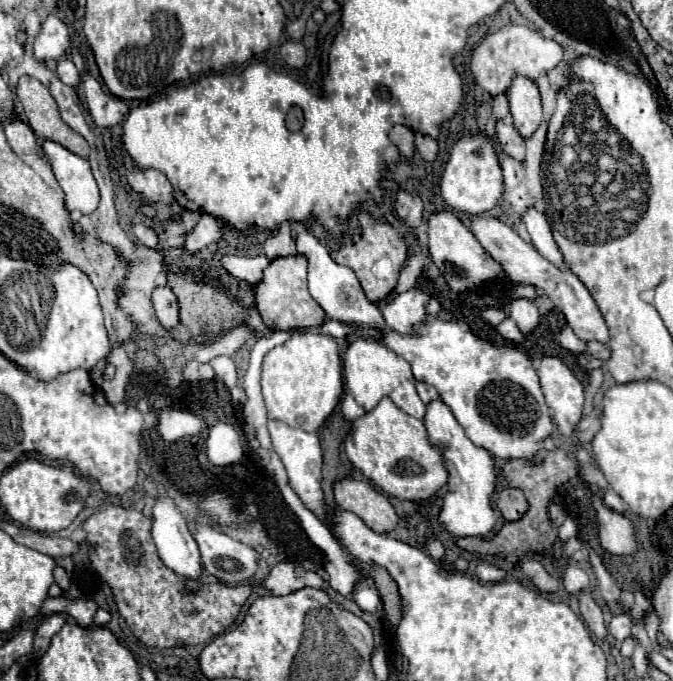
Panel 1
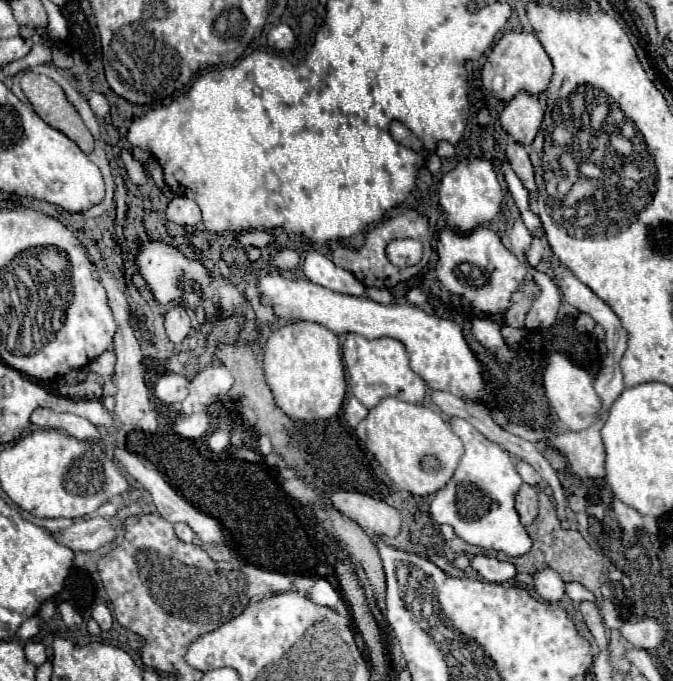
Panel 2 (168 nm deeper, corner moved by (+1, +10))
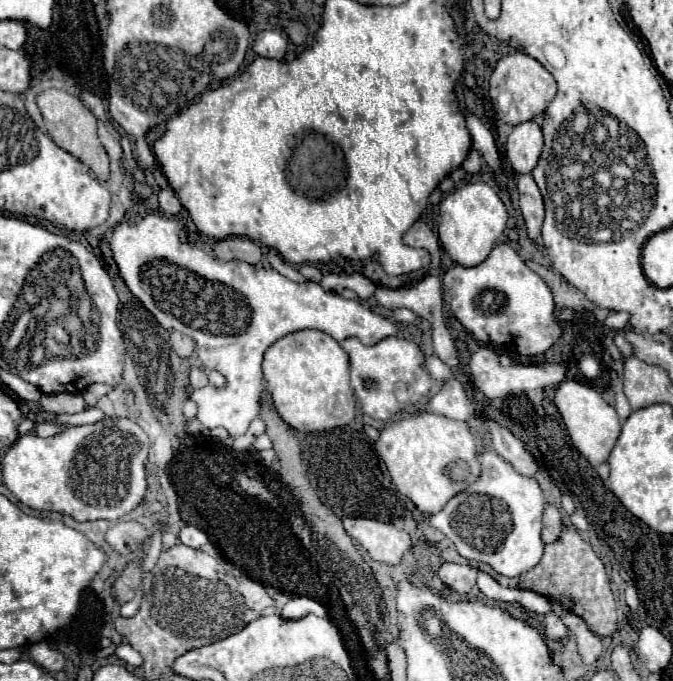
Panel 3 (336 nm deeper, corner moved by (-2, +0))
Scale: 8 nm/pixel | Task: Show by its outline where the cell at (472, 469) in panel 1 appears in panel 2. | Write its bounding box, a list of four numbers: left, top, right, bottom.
[432,416,532,556]

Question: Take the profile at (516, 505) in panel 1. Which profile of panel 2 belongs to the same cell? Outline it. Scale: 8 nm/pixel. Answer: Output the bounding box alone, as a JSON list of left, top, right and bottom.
[514,484,538,524]

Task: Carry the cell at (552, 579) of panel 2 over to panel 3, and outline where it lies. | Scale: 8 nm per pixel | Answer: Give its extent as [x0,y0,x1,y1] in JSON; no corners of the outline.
[543,602,567,642]

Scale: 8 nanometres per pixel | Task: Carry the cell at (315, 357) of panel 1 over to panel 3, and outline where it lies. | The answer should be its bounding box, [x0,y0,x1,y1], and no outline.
[263,330,357,432]

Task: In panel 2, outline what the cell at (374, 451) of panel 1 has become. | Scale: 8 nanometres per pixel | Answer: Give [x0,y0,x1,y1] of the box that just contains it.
[356,396,462,496]

